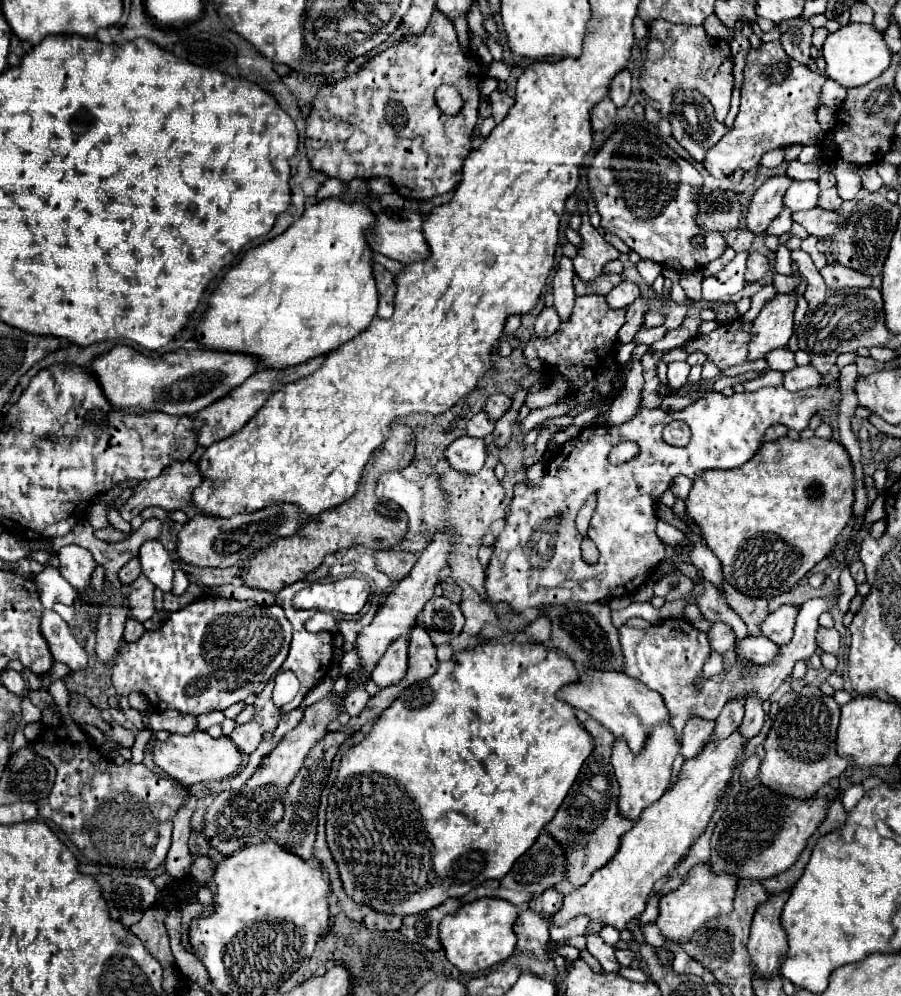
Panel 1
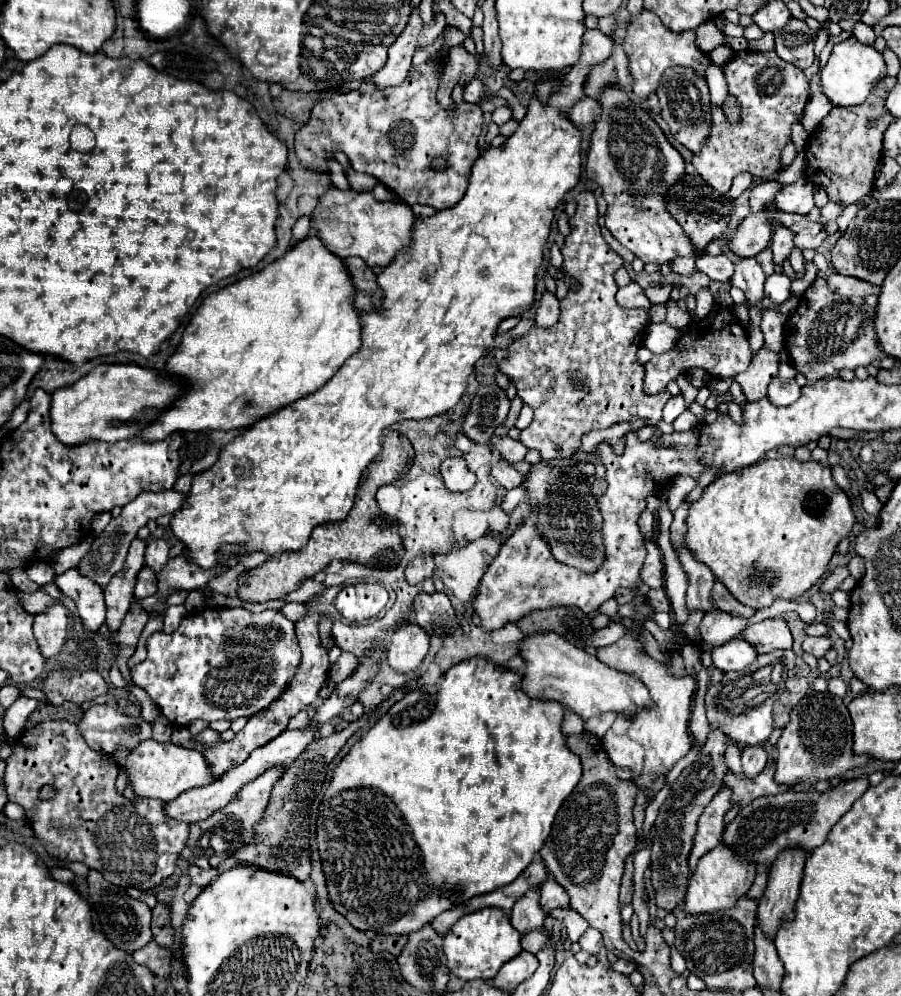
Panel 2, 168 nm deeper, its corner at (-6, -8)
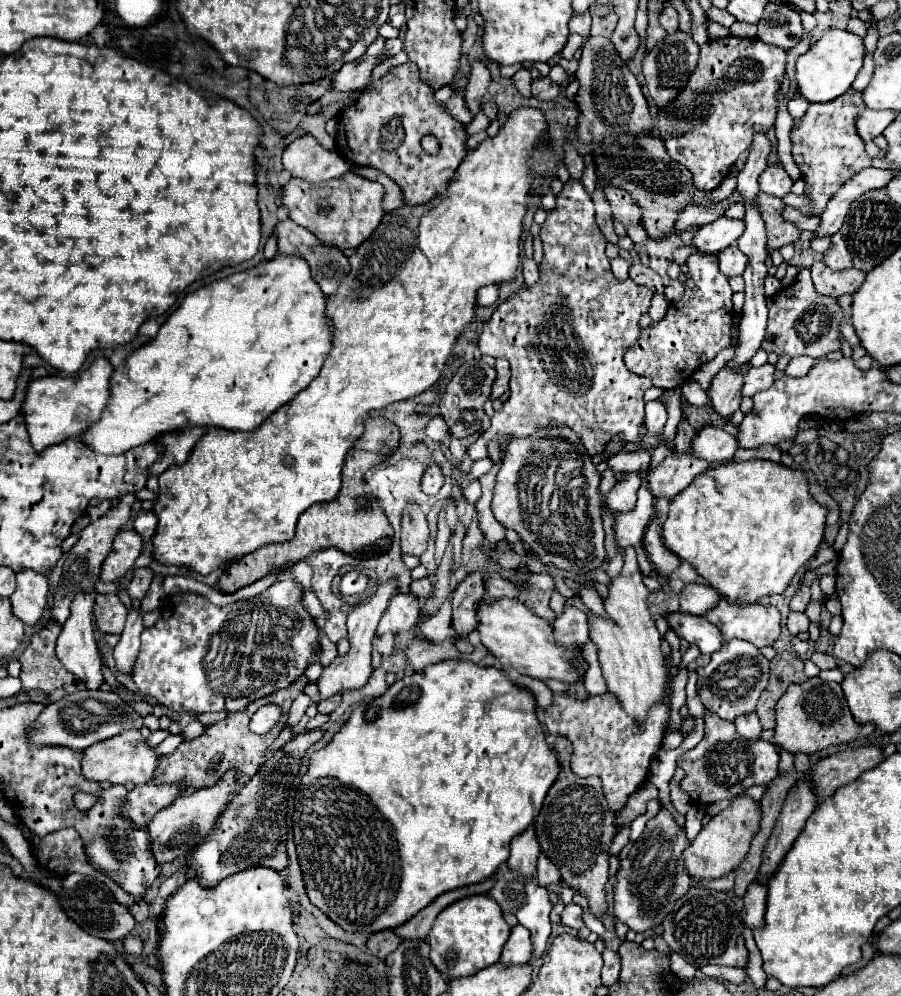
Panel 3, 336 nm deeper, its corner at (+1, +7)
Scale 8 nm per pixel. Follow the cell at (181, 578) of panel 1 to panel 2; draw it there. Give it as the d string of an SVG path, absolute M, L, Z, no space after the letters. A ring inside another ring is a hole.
M176 605L176 607L168 607L166 613L164 613L164 627L162 627L162 633L170 633L170 631L176 631L180 619L186 615L186 609L184 605Z

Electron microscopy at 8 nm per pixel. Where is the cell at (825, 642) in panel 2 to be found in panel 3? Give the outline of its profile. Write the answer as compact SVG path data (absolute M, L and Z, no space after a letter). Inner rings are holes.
M791 612L789 614L789 620L787 620L787 628L793 636L797 636L799 632L807 632L811 620L807 618L807 614L801 614L801 612Z

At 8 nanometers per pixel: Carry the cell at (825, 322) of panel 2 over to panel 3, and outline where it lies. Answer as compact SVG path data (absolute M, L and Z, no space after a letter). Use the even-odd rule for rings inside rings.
M803 268L799 270L795 282L787 288L783 288L779 294L767 298L769 308L769 324L763 338L761 348L767 352L777 352L789 358L795 356L811 356L811 358L823 358L829 352L841 350L843 334L841 334L841 322L847 318L839 306L837 296L825 296L819 294L813 288L811 270Z

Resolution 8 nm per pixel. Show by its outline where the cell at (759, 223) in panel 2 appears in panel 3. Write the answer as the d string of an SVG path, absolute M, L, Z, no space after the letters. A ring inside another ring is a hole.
M721 216L711 224L705 224L693 238L693 246L707 254L717 254L727 246L735 244L737 238L745 232L745 222L737 218Z

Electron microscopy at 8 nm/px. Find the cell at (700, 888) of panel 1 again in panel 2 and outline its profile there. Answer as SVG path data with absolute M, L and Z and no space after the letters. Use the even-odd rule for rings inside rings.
M722 841L700 857L694 875L690 877L686 899L684 899L684 911L686 913L706 913L716 909L728 909L732 907L752 885L756 875L754 863L746 863L744 859L738 859L730 847L726 847Z

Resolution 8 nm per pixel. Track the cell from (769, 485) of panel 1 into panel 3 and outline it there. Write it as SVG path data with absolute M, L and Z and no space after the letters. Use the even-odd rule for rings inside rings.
M771 460L729 462L709 466L671 502L669 516L663 524L663 542L671 552L693 564L715 590L729 602L747 604L761 596L781 594L793 576L815 556L823 534L829 508L819 504L809 492L809 478L799 468L787 468Z

